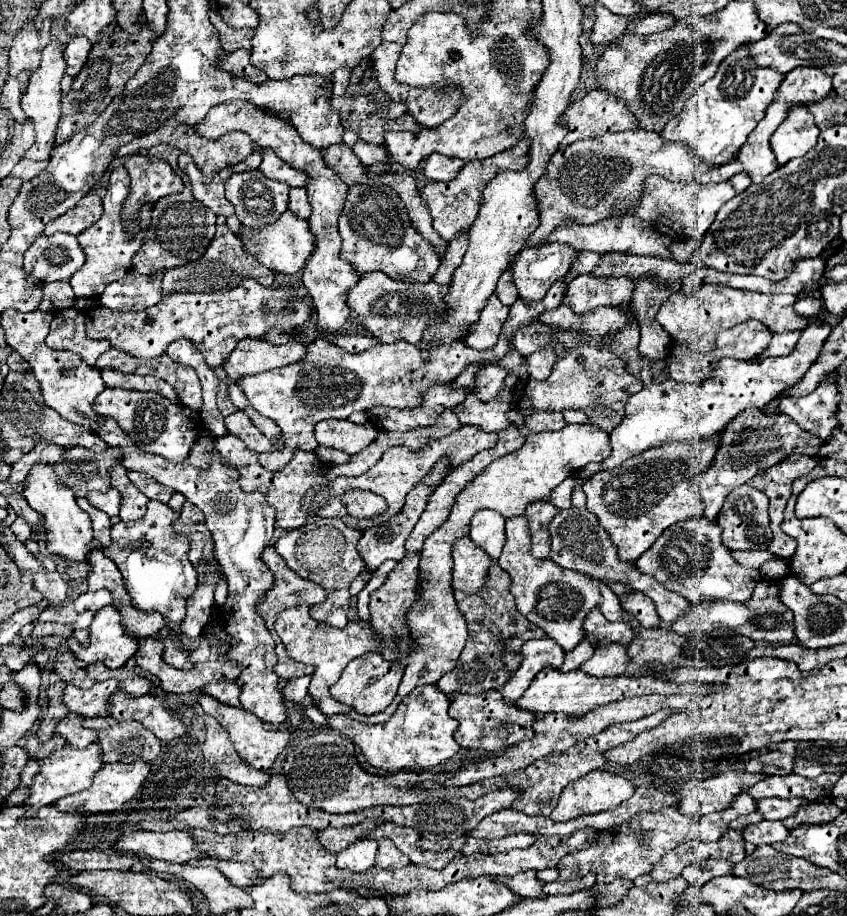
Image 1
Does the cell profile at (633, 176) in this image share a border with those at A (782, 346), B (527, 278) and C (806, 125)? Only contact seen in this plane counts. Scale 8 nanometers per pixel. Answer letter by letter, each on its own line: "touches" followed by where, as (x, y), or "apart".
A: apart
B: touches (534, 246)
C: apart

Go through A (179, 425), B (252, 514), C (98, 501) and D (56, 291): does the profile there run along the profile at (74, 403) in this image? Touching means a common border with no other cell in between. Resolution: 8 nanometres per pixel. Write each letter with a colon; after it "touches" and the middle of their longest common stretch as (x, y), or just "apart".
A: touches (93, 403)
B: touches (99, 425)
C: apart
D: touches (45, 310)

